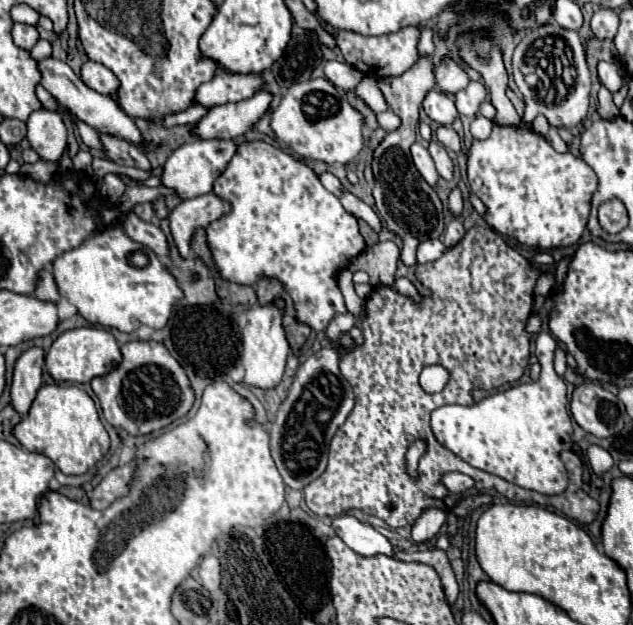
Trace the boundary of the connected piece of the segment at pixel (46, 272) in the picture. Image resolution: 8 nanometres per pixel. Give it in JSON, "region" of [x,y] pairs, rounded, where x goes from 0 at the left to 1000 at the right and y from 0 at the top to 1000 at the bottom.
{"region":[[[74,422],[62,442],[58,442],[58,458],[55,458],[55,477],[68,480],[68,483],[93,483],[93,467],[90,467],[90,458],[87,458],[87,448],[84,448],[84,435],[81,435],[81,426]]]}

